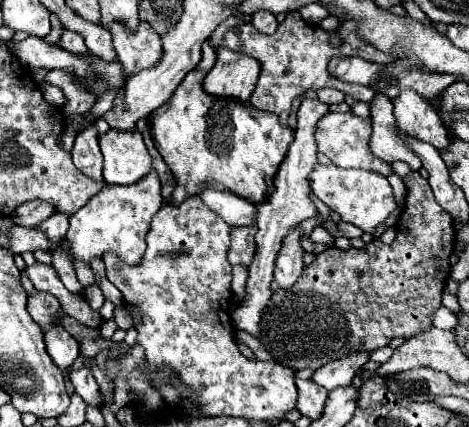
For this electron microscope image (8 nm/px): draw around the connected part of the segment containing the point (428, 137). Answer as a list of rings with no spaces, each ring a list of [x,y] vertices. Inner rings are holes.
[[[402,89],[402,93],[394,99],[394,117],[398,129],[412,139],[426,141],[434,145],[438,151],[444,151],[450,143],[448,129],[434,109],[430,109],[430,101]]]

